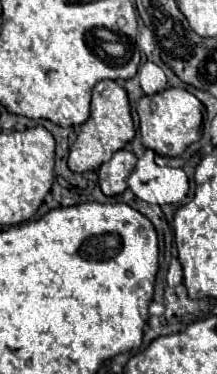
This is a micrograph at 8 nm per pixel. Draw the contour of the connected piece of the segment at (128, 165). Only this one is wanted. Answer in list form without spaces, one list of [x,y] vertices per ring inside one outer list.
[[[117,150],[109,162],[99,166],[97,176],[99,176],[99,186],[105,196],[121,194],[127,188],[127,178],[129,178],[135,162],[137,162],[137,158],[133,152]]]

